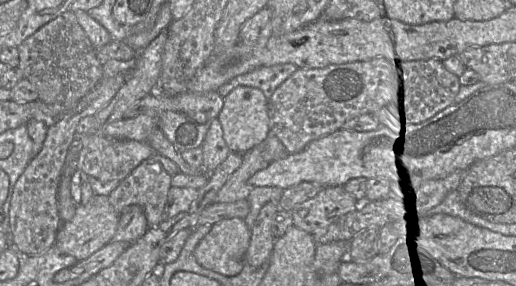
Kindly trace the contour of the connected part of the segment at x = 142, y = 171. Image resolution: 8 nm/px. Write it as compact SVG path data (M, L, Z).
M152 156L121 180L108 198L118 213L130 205L140 205L148 225L154 227L165 220L165 205L171 187L172 175Z

